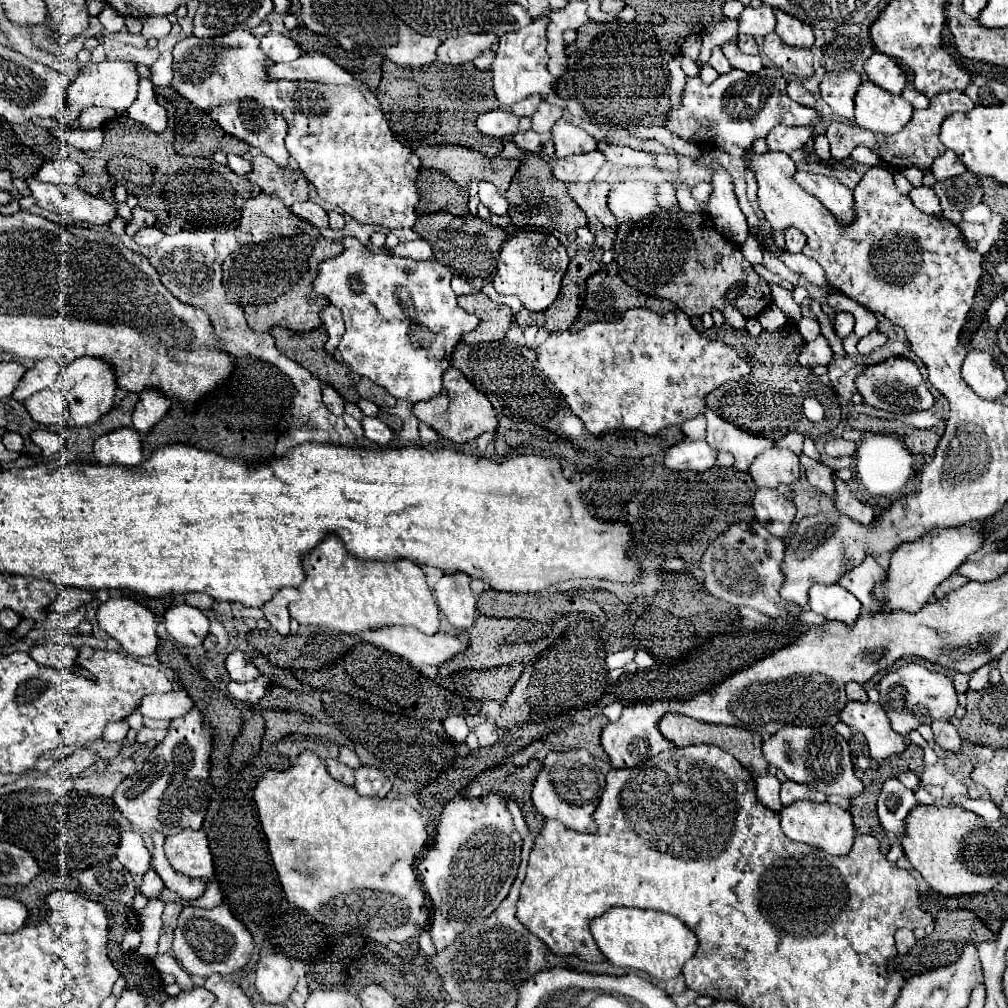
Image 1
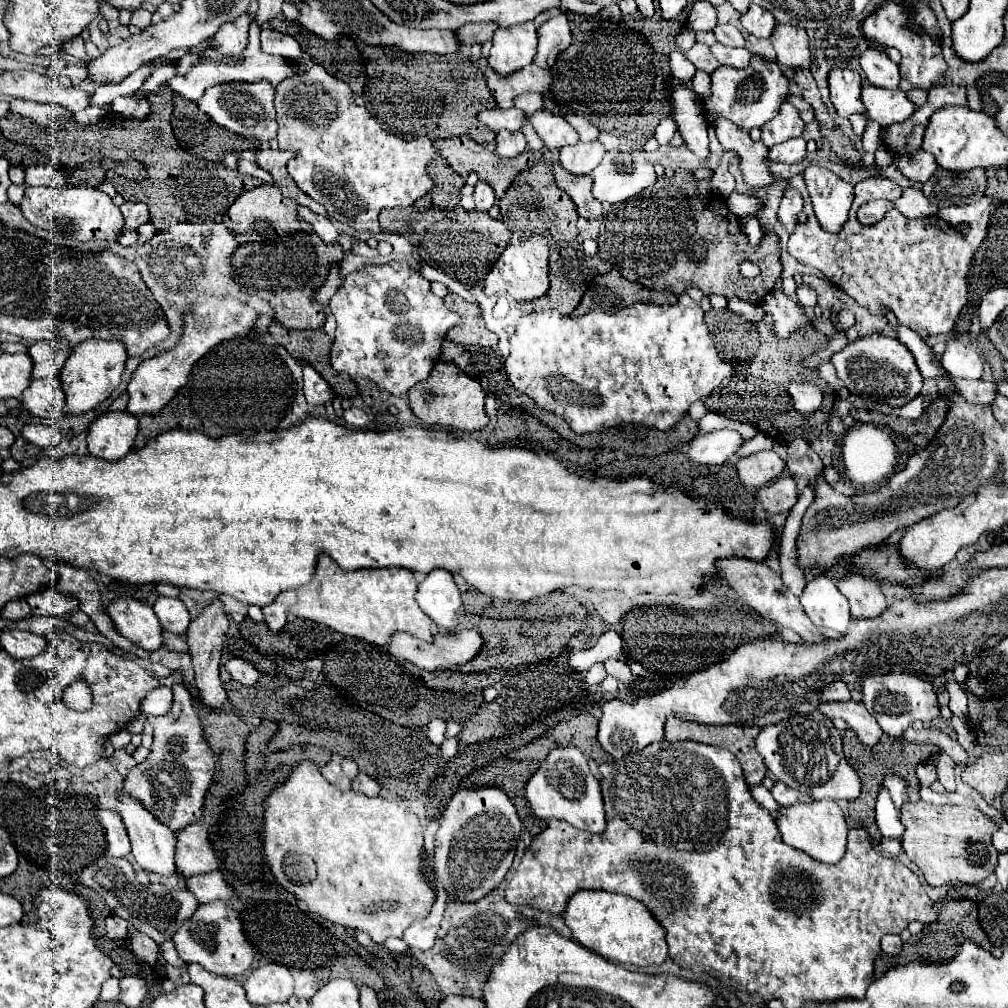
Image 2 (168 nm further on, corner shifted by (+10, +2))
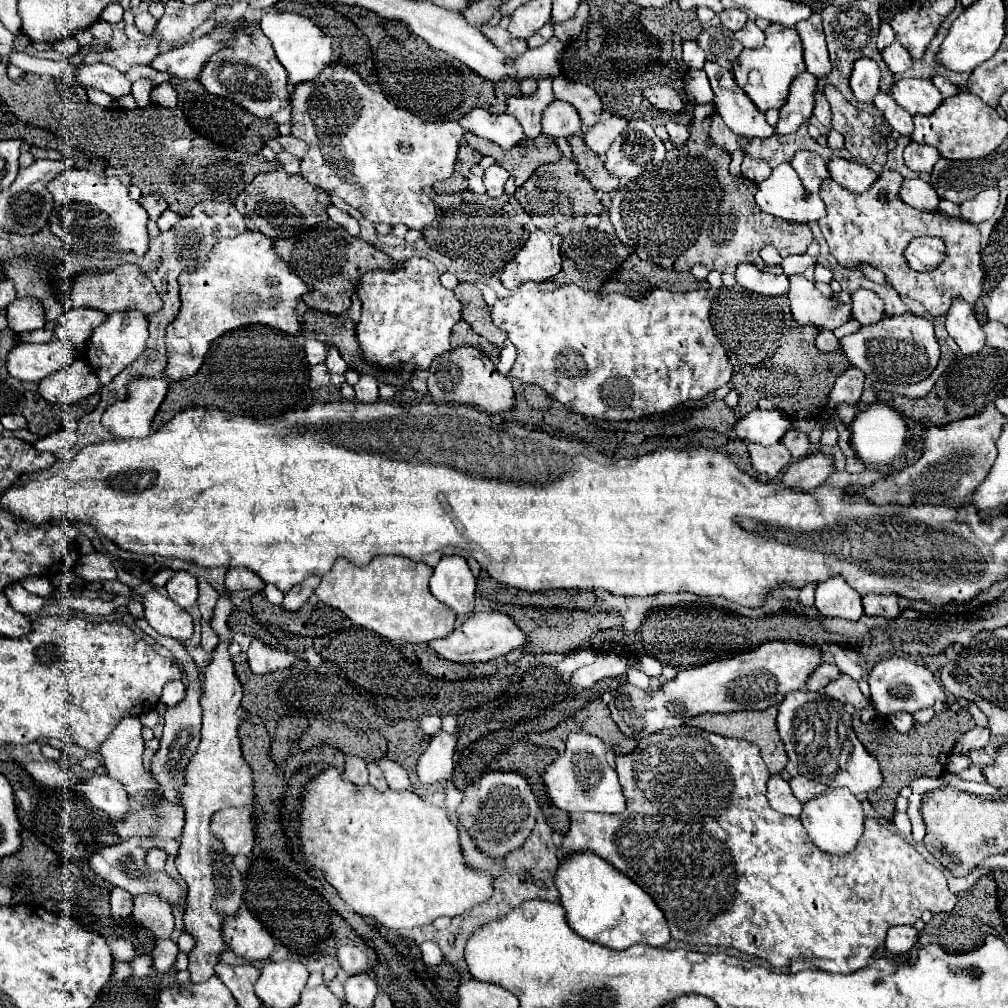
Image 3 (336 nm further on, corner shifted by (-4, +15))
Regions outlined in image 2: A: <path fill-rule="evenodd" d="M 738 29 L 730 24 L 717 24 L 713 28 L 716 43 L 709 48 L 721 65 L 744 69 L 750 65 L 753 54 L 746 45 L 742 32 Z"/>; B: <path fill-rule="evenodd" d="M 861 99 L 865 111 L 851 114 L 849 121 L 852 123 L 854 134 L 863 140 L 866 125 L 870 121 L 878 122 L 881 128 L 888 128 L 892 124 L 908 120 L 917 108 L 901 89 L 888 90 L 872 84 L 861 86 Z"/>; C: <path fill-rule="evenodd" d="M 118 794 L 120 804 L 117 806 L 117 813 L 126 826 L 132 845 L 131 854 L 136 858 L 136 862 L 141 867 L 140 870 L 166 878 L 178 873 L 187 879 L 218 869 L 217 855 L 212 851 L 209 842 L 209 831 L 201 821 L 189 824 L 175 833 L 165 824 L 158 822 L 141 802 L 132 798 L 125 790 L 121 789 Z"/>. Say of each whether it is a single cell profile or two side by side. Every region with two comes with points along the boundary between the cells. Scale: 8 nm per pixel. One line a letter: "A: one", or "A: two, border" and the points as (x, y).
A: two, border (716, 41), (724, 45), (746, 46)
B: one
C: two, border (177, 833), (173, 853), (177, 872)

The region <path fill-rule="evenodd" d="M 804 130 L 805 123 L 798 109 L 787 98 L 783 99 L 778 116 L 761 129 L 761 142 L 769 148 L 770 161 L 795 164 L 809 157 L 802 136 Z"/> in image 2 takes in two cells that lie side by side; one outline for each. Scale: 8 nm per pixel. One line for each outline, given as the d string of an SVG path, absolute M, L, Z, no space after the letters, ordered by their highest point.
M783 99L778 116L766 122L761 129L761 142L768 148L801 137L805 123L795 106Z
M801 136L774 145L769 148L769 159L771 162L782 162L783 164L800 163L804 158L809 157L806 144L806 139Z

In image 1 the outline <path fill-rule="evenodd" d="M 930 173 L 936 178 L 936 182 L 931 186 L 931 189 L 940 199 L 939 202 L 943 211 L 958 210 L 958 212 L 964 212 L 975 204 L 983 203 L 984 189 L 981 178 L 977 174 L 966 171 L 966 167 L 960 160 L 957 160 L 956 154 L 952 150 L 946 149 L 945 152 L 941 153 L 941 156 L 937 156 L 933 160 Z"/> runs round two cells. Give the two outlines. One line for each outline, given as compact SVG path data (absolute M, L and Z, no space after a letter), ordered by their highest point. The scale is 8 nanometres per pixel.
M945 150L941 156L937 156L933 160L930 168L930 173L933 174L936 181L943 181L953 176L960 176L961 173L966 172L966 167L957 160L956 154L952 150Z
M969 171L961 173L960 176L936 181L931 189L940 199L943 211L964 212L975 204L983 203L984 189L981 178Z

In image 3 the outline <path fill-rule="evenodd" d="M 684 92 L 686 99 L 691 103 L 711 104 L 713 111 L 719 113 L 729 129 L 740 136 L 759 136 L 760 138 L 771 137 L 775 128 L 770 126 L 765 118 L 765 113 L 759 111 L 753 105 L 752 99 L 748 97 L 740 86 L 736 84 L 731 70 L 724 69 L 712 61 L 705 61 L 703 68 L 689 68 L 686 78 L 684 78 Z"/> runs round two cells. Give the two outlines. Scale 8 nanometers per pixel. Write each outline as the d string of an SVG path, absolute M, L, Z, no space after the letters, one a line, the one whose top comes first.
M705 61L703 71L710 80L713 91L713 111L719 113L729 129L740 136L771 137L775 128L770 126L765 113L753 105L740 86L736 84L731 70L724 69L712 61Z
M689 68L683 85L686 99L691 103L695 105L713 104L714 95L710 80L703 68Z

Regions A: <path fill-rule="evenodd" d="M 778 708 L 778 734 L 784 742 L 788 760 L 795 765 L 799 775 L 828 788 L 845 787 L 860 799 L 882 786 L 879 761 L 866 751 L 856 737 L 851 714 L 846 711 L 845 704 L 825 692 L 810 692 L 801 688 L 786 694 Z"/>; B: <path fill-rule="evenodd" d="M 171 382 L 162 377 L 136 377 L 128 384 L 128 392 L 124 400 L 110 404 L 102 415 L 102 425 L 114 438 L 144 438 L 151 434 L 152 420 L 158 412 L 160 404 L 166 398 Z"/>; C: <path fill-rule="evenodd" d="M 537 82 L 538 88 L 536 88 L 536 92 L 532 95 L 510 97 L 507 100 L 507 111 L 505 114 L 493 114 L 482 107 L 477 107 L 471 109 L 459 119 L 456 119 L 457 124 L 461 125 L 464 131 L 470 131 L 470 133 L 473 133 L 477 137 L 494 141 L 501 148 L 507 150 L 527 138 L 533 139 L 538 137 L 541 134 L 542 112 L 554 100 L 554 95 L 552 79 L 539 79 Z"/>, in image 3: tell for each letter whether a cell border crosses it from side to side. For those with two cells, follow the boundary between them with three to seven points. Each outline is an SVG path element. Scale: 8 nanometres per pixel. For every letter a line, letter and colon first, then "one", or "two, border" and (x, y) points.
A: one
B: one
C: two, border (505, 114), (510, 114), (517, 121), (526, 138)

